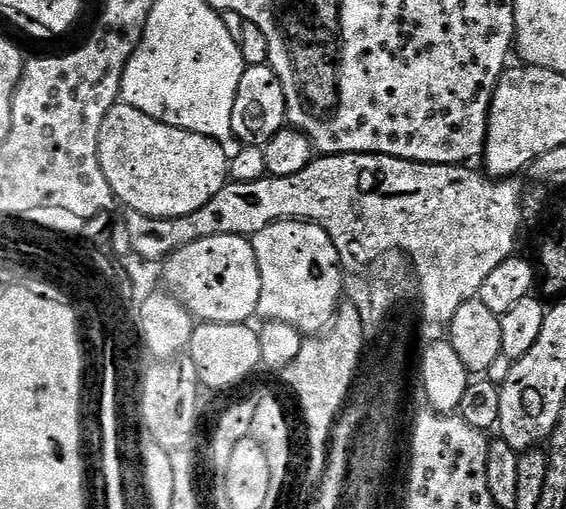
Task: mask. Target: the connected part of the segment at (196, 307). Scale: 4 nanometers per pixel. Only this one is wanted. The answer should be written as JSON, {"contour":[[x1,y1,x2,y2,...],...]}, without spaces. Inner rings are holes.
{"contour":[[210,236,206,240,198,240,194,244,186,244,186,248,178,248,169,258,164,259,162,269,164,269,164,278,168,281,166,283,167,289,184,303,184,307,192,313,193,319,200,322,217,322,218,324,244,324,249,321,248,317,253,317,256,314,258,300,262,292,262,280,258,272,258,260,254,256,254,248,248,238,243,238,242,236]]}

